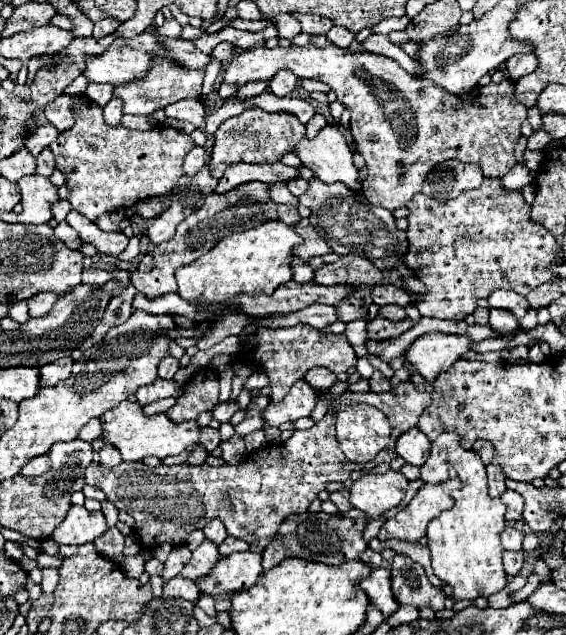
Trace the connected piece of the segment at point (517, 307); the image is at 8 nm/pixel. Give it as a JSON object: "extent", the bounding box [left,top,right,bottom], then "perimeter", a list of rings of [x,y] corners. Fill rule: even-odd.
{"extent":[488,291,530,319],"perimeter":[[[494,291],[490,297],[488,297],[488,305],[492,309],[506,309],[506,311],[512,311],[514,315],[518,315],[520,319],[528,313],[530,305],[526,301],[526,297],[514,293],[514,291]]]}

